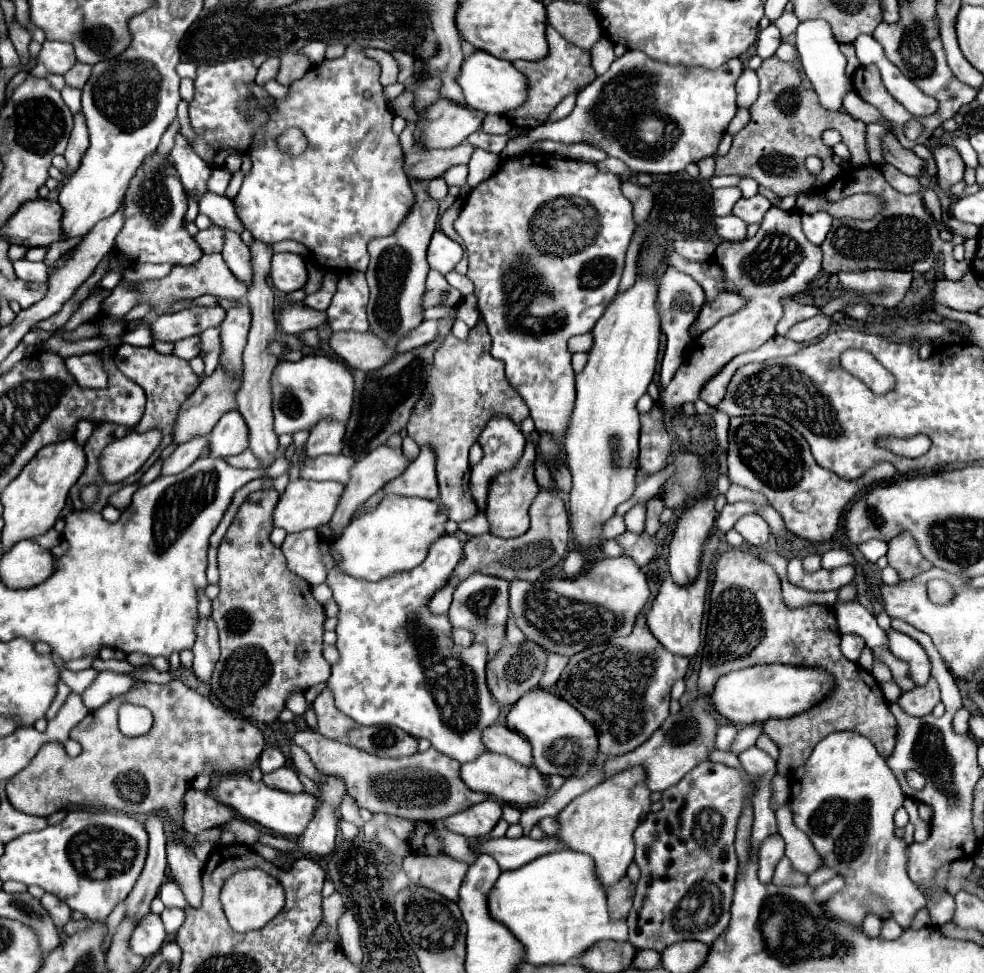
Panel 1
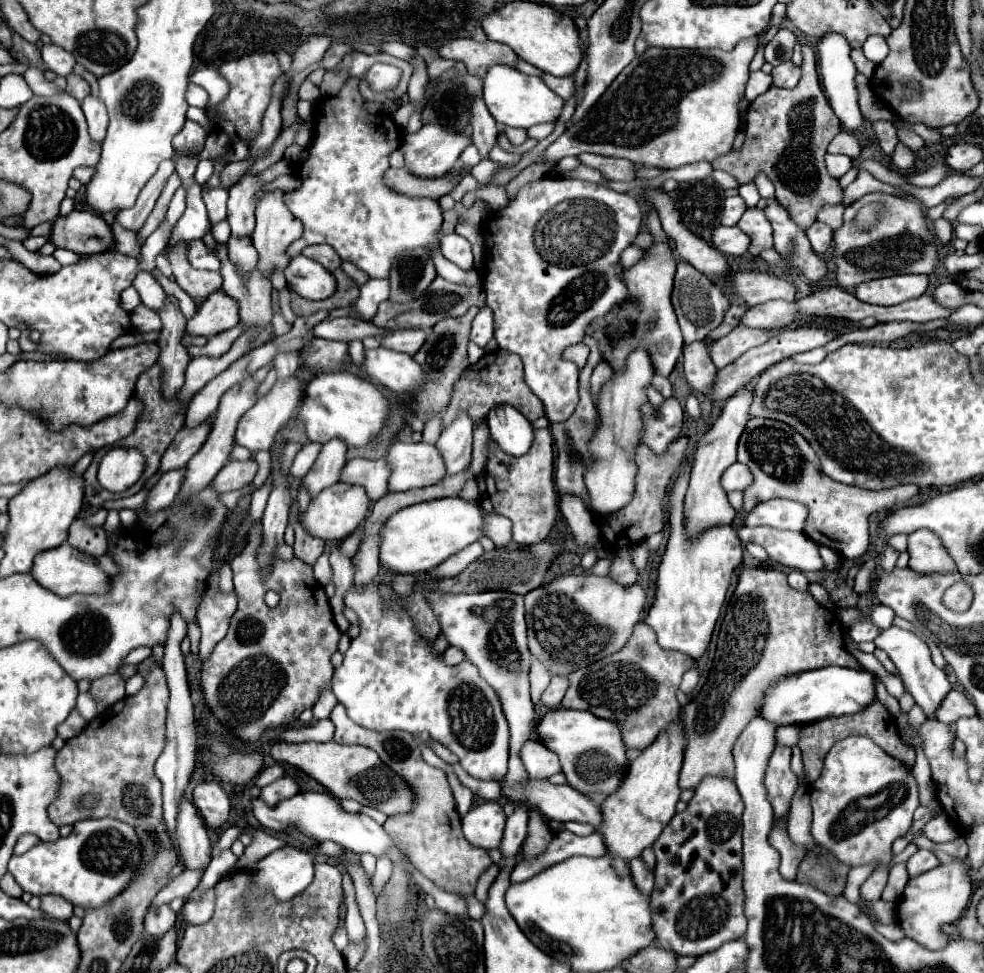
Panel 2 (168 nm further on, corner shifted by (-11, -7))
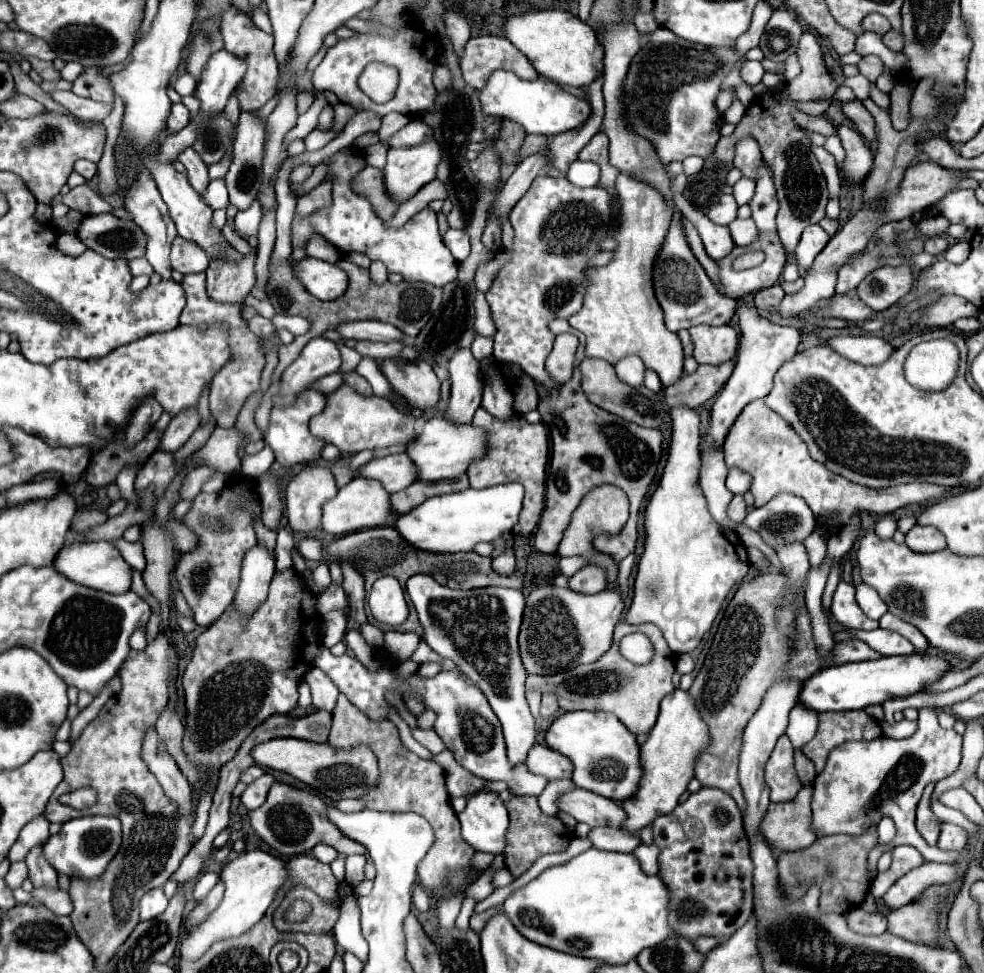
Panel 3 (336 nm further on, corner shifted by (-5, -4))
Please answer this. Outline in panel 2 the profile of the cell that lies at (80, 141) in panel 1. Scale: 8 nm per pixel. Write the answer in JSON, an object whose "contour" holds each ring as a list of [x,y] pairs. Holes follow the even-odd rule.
{"contour":[[[89,95],[87,99],[81,101],[83,113],[87,117],[87,125],[89,125],[89,135],[93,143],[101,143],[105,139],[105,131],[107,131],[107,109],[103,107],[103,103],[99,103],[97,97]]]}

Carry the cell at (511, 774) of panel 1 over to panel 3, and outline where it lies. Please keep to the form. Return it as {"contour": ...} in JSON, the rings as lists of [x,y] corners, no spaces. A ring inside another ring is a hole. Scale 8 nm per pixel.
{"contour":[[[581,788],[563,794],[557,806],[559,810],[571,814],[577,822],[585,822],[591,828],[597,826],[621,828],[621,824],[625,822],[625,810],[621,808],[621,804]]]}

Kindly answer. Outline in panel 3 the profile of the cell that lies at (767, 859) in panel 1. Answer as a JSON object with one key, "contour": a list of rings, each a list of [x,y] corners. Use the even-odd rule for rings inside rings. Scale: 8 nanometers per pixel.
{"contour":[[[803,786],[795,800],[769,804],[759,830],[775,846],[775,854],[807,848],[817,840],[811,826],[813,786]]]}

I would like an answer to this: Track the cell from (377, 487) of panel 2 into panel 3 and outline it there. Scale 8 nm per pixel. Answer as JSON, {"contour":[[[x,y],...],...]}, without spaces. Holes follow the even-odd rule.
{"contour":[[[393,454],[381,460],[367,462],[365,466],[361,466],[359,474],[381,480],[385,484],[385,490],[389,492],[405,490],[419,478],[419,470],[407,454]]]}

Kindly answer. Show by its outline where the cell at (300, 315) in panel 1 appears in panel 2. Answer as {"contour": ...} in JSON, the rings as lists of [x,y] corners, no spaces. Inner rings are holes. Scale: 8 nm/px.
{"contour":[[[343,317],[343,319],[325,319],[317,323],[311,329],[313,337],[321,339],[333,339],[333,341],[353,341],[353,339],[365,339],[369,335],[379,335],[383,329],[375,327],[373,323],[359,321],[353,317]]]}

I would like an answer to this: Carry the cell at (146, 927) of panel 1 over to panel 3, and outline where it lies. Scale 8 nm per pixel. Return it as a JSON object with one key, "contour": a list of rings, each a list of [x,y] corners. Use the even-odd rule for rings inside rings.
{"contour":[[[153,888],[139,902],[141,920],[153,920],[161,912],[165,912],[165,908],[167,908],[167,896],[165,896],[163,888]]]}

